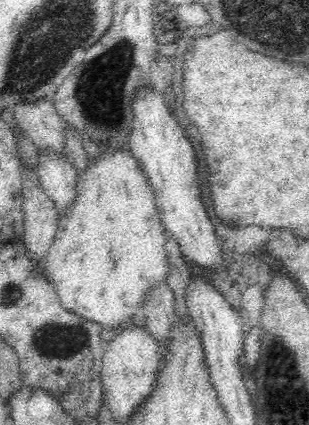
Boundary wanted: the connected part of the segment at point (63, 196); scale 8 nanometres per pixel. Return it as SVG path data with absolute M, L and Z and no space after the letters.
M40 153L37 177L44 194L54 203L58 218L65 215L77 195L78 175L73 164L67 157L58 157L56 153Z

